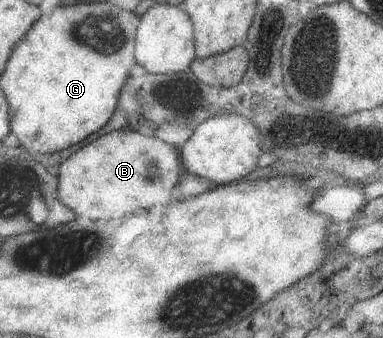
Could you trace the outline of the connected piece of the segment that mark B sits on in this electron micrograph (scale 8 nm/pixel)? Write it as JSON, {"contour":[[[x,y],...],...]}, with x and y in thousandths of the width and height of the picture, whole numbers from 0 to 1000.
{"contour":[[[308,382],[264,399],[230,429],[204,444],[175,470],[154,497],[154,580],[183,609],[204,639],[227,636],[248,651],[290,651],[347,633],[358,615],[394,615],[431,609],[457,592],[457,550],[467,544],[486,497],[475,476],[473,438],[462,429],[428,420],[407,399],[379,402],[368,391]]]}

